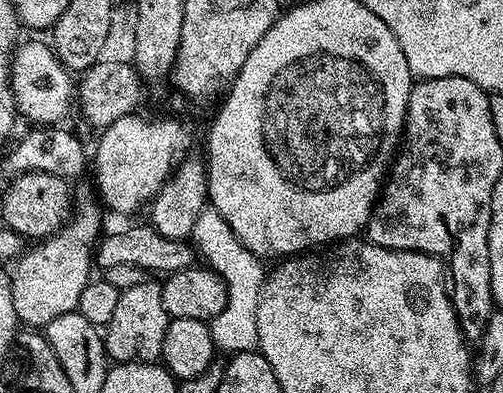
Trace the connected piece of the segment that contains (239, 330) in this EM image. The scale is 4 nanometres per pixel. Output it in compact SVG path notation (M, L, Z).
M207 207L196 219L196 227L190 232L192 244L197 256L202 257L207 266L221 275L228 291L228 303L224 303L224 311L210 320L210 334L215 350L219 354L252 353L258 349L258 328L256 327L256 307L260 307L260 291L266 282L267 270L262 269L263 258L250 253L236 239L234 229L224 223L224 219L212 207Z

